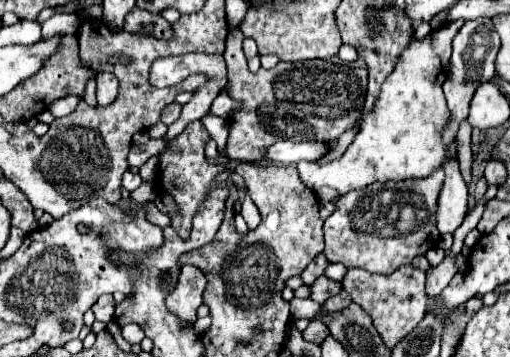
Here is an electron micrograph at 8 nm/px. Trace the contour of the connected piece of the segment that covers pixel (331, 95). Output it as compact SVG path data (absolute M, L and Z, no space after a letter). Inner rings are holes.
M231 29L225 43L227 47L237 47L233 53L233 77L229 77L227 95L241 103L241 109L235 111L227 121L229 137L223 151L227 159L261 163L267 161L267 149L281 139L335 141L343 131L357 125L367 95L367 69L315 59L279 63L273 69L261 67L257 73L251 73L241 51L241 41L241 31ZM275 93L281 93L281 101L275 97Z

